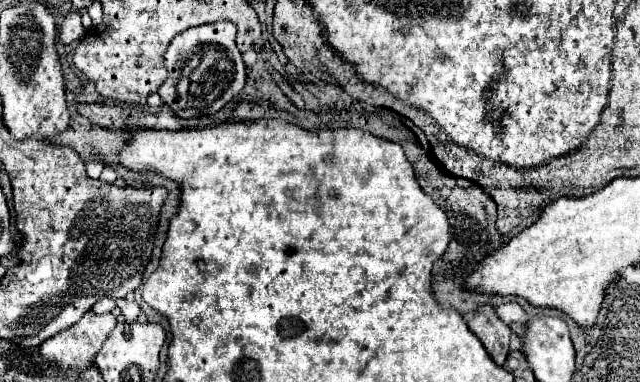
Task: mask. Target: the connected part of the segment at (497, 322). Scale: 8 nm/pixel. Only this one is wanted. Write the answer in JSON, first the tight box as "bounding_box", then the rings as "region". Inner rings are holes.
{"bounding_box":[467,306,511,364],"region":[[[477,306],[473,316],[467,320],[467,326],[481,340],[491,358],[497,364],[503,364],[509,352],[511,328],[505,322],[501,322],[501,318],[495,314],[495,306]]]}

